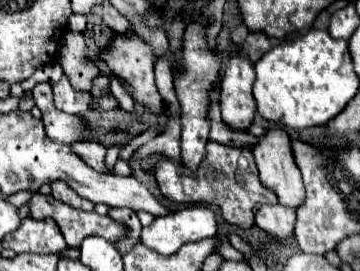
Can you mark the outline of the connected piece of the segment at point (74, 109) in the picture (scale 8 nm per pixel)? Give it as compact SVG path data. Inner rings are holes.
M62 76L54 86L54 102L56 108L68 112L68 114L86 114L92 110L92 94L90 92L78 92L72 88L68 76Z

